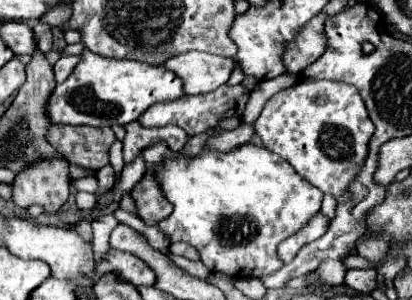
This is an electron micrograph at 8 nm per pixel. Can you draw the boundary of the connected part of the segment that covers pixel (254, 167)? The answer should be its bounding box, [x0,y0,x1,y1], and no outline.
[156,143,324,279]

